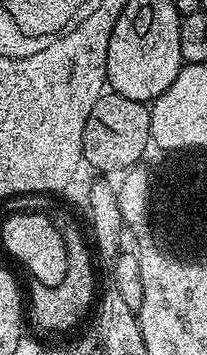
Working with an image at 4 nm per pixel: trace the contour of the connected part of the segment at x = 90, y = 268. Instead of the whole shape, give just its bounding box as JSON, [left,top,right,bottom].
[28,217,96,333]

